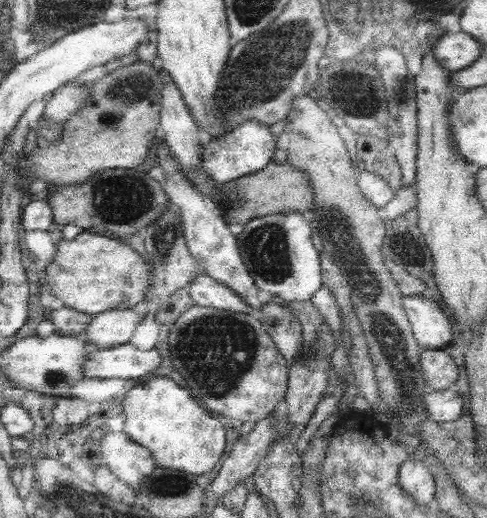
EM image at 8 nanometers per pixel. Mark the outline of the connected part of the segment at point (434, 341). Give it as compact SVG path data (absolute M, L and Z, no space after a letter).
M423 294L405 296L402 299L413 337L424 349L447 348L452 340L450 316L430 297Z

